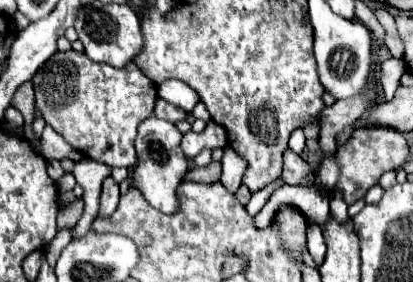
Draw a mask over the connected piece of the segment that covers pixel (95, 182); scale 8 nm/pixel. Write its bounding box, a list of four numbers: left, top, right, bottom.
[72,158,112,238]

